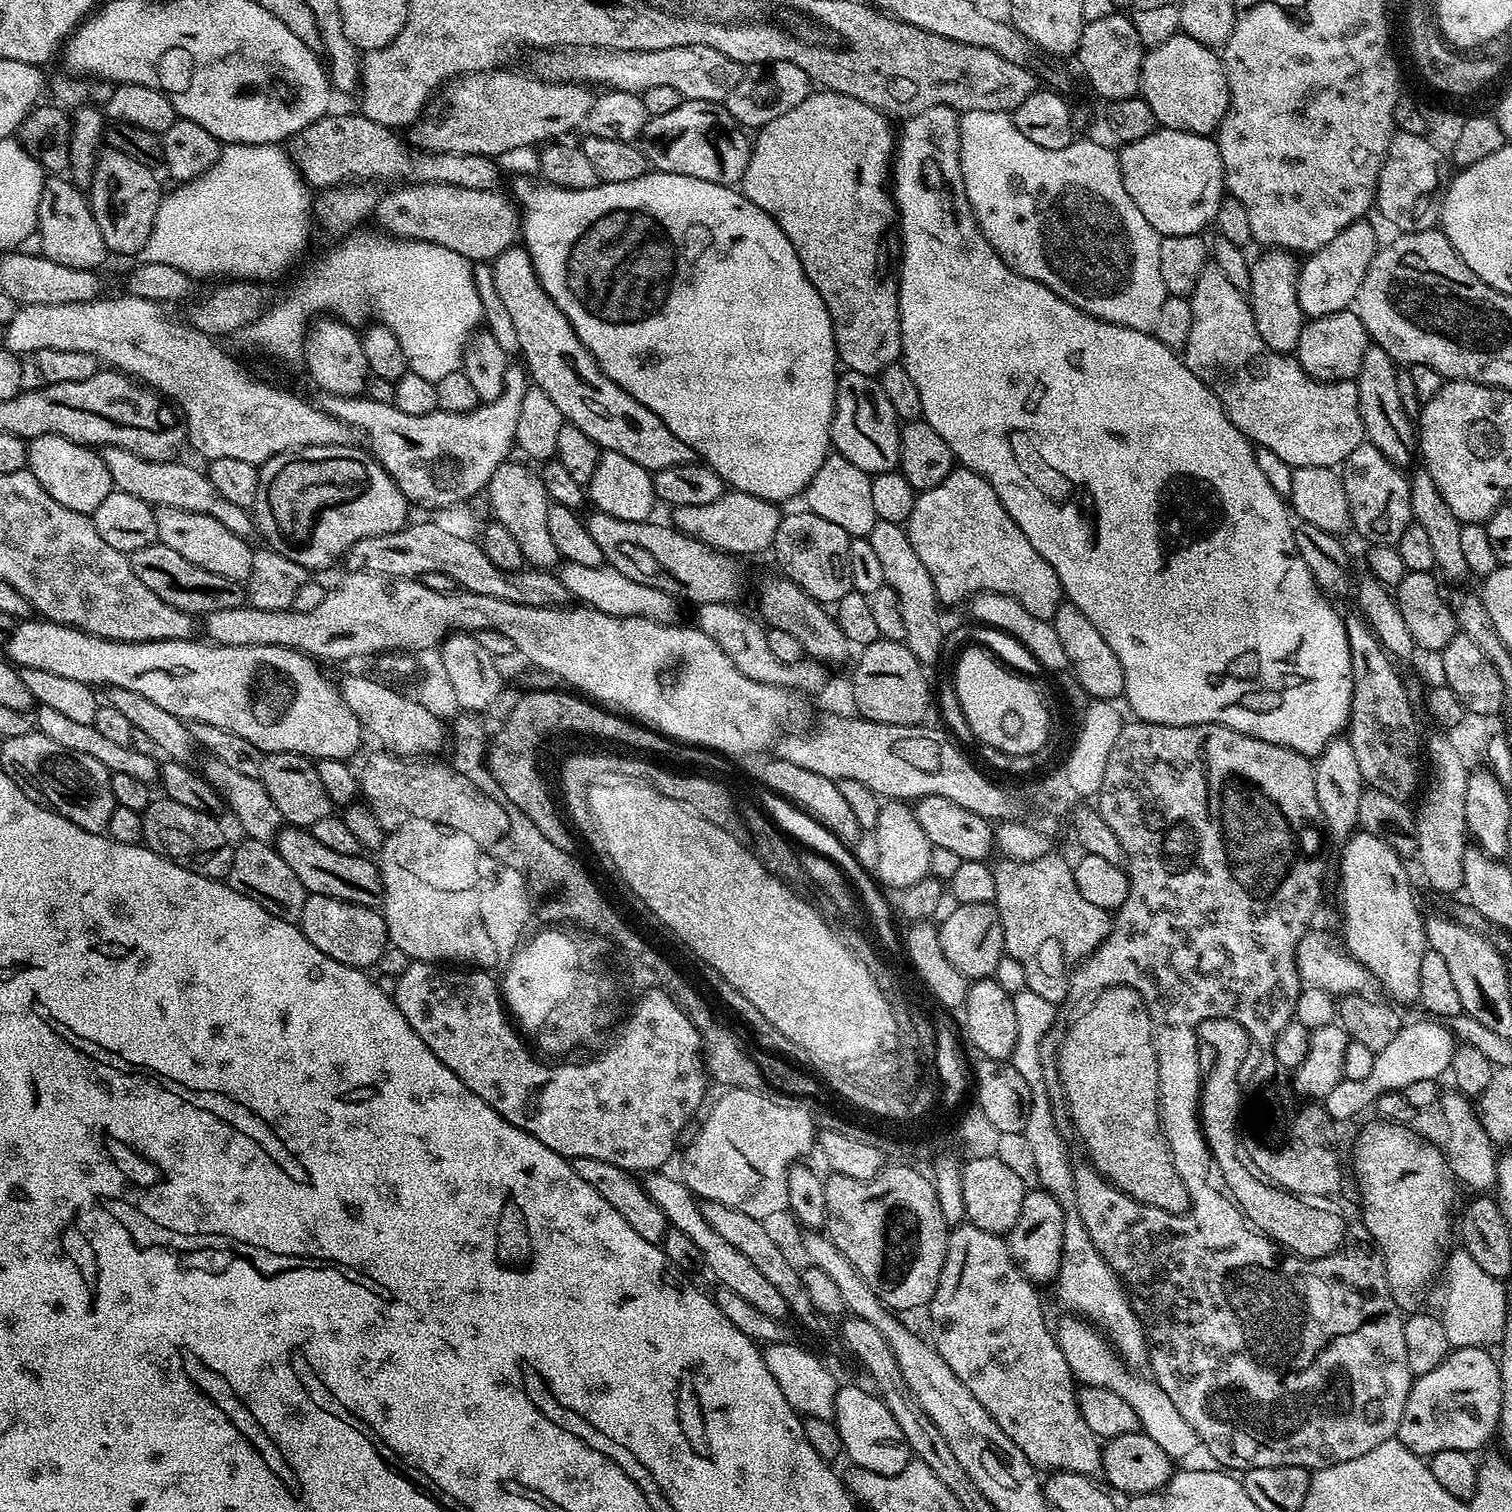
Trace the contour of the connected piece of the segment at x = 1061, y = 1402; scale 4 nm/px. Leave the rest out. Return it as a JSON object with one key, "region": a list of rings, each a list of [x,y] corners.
{"region":[[[967,1222],[955,1225],[948,1233],[948,1249],[942,1266],[942,1274],[938,1278],[936,1293],[932,1295],[930,1311],[932,1311],[933,1338],[931,1337],[931,1339],[934,1341],[934,1347],[938,1350],[938,1354],[942,1354],[942,1358],[946,1358],[946,1366],[950,1366],[950,1370],[954,1370],[954,1374],[963,1382],[966,1390],[970,1390],[970,1394],[974,1394],[974,1398],[978,1398],[978,1402],[982,1402],[982,1406],[986,1406],[990,1418],[994,1418],[994,1422],[998,1422],[998,1426],[1002,1426],[1006,1438],[1010,1438],[1010,1442],[1014,1442],[1014,1446],[1018,1446],[1018,1450],[1022,1450],[1022,1454],[1026,1454],[1026,1458],[1032,1463],[1033,1468],[1037,1470],[1048,1468],[1047,1470],[1052,1472],[1081,1472],[1083,1476],[1095,1477],[1104,1467],[1102,1441],[1100,1437],[1092,1433],[1090,1426],[1086,1426],[1086,1421],[1082,1419],[1080,1407],[1076,1401],[1078,1384],[1073,1379],[1071,1368],[1059,1348],[1059,1342],[1056,1340],[1053,1329],[1051,1327],[1048,1329],[1048,1320],[1044,1317],[1043,1310],[1040,1309],[1040,1296],[1036,1292],[1039,1292],[1037,1285],[1024,1277],[1023,1272],[1014,1262],[1008,1249],[1007,1239],[1003,1235],[978,1230],[978,1226]]]}

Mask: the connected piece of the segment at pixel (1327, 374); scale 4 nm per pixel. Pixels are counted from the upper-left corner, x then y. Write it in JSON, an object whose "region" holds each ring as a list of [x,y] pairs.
{"region":[[[1345,310],[1309,319],[1300,331],[1295,357],[1300,361],[1302,370],[1316,380],[1350,380],[1362,366],[1362,358],[1370,347],[1370,337],[1366,326],[1362,326],[1355,311]]]}

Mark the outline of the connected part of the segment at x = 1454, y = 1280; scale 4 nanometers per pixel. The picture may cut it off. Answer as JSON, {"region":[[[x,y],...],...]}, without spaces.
{"region":[[[1452,1250],[1446,1261],[1448,1293],[1444,1296],[1444,1312],[1439,1318],[1444,1324],[1446,1338],[1453,1349],[1483,1348],[1499,1345],[1504,1337],[1506,1310],[1510,1306],[1505,1281],[1494,1278],[1463,1250]]]}

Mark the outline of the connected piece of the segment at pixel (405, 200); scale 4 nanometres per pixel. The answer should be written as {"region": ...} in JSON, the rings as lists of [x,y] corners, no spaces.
{"region":[[[444,183],[401,185],[394,192],[379,197],[374,217],[380,223],[379,231],[397,239],[428,241],[444,246],[473,263],[490,262],[508,248],[515,245],[522,228],[522,214],[519,207],[498,190],[471,190],[466,187],[450,186]]]}

